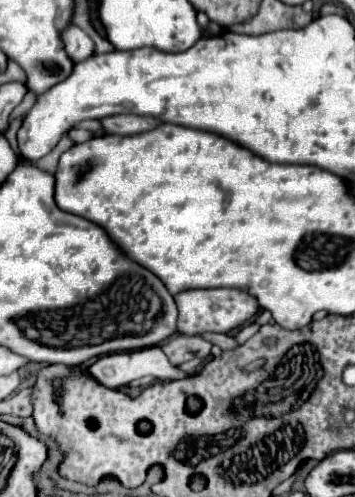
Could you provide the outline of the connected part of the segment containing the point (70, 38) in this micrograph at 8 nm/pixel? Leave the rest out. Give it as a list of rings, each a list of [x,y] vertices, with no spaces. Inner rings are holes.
[[[70,25],[62,33],[62,41],[66,45],[66,53],[74,63],[86,61],[88,57],[94,55],[94,41],[76,25]]]

